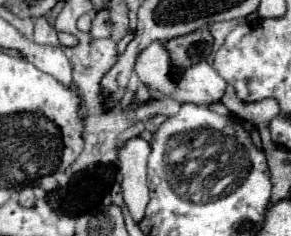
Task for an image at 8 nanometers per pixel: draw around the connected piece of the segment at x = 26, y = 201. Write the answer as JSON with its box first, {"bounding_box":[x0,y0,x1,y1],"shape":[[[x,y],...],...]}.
{"bounding_box":[18,188,46,208],"shape":[[[24,188],[24,190],[20,192],[20,196],[18,196],[18,202],[20,202],[20,206],[30,208],[30,206],[34,206],[34,202],[36,202],[38,198],[44,198],[44,196],[46,196],[46,192],[40,190],[40,188]]]}

